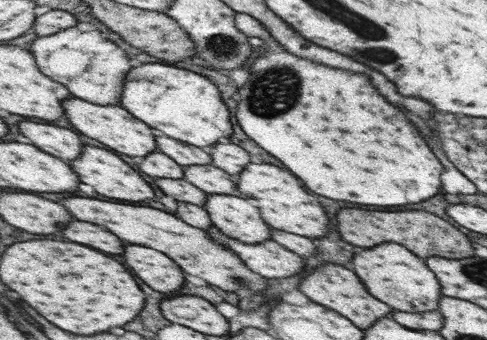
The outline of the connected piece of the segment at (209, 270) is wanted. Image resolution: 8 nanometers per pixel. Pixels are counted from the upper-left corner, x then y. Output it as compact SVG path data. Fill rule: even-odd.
M68 197L62 199L64 207L72 211L72 217L88 223L100 223L102 227L108 227L114 235L120 235L120 239L128 243L140 243L144 247L156 247L156 251L164 251L170 259L178 259L176 265L182 267L188 275L204 279L212 287L220 287L224 291L236 291L238 295L252 295L260 293L266 287L266 279L261 275L256 275L248 269L244 269L244 263L232 255L232 251L220 247L218 243L210 241L206 231L196 229L180 221L178 217L152 209L152 207L140 207L140 205L122 205L122 203L110 203L110 201L100 201L100 199L88 199L88 197Z

